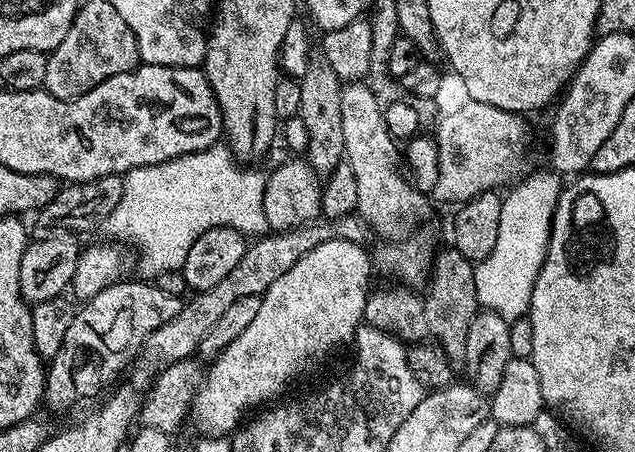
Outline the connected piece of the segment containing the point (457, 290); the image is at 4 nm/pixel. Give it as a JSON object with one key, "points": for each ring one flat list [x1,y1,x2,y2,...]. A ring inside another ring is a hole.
{"points":[[453,247,440,248,435,254,427,283,424,293,414,293,411,290,414,288,403,283,387,283,384,289,372,288,367,294,364,322,386,329,404,343,435,342,452,366,462,366,465,343,469,339,469,323,481,309,477,299,475,265]]}

